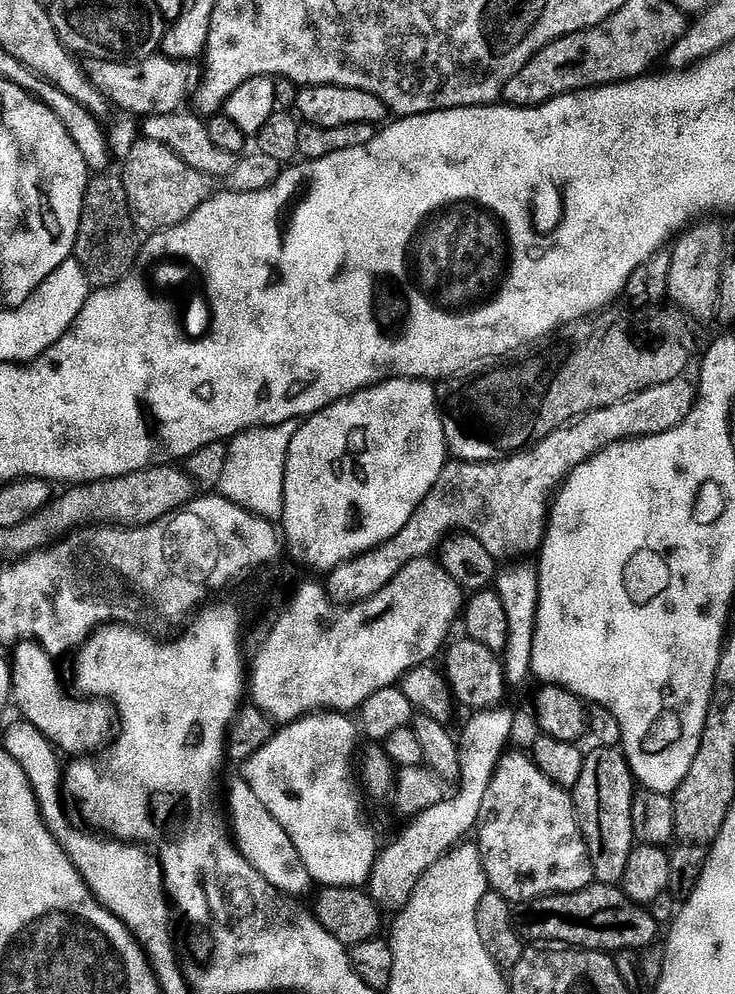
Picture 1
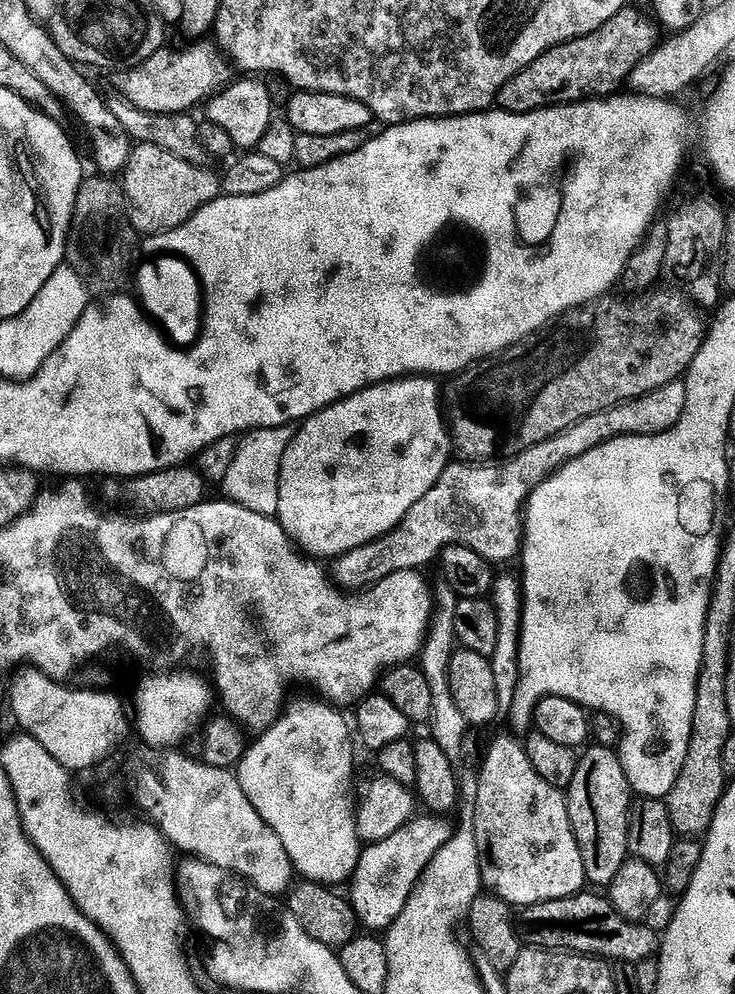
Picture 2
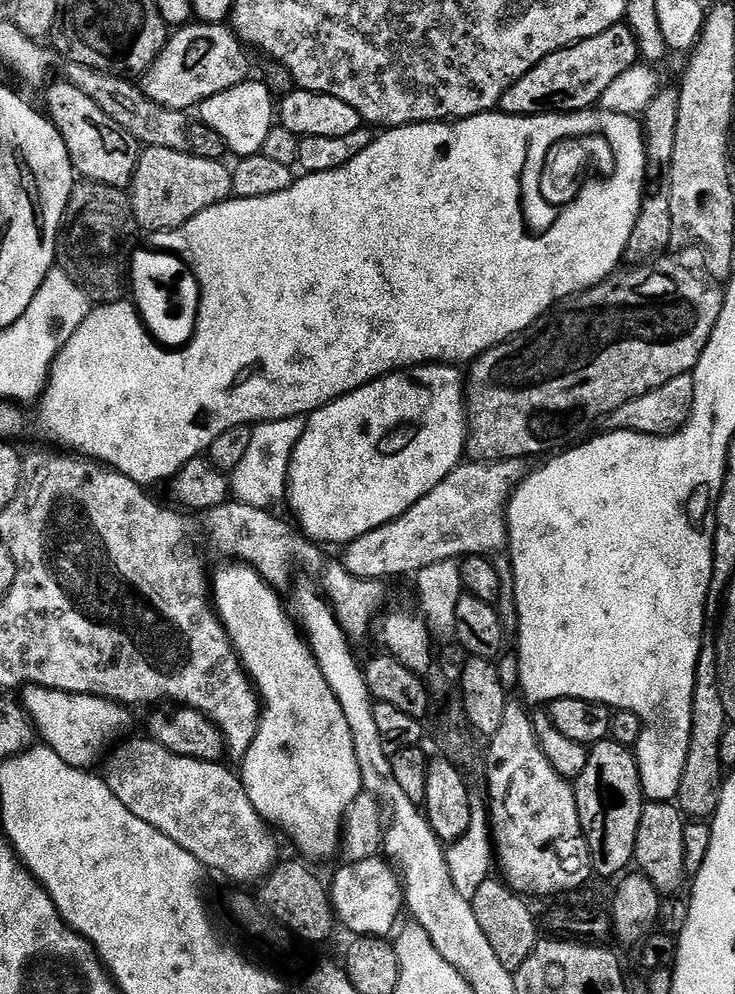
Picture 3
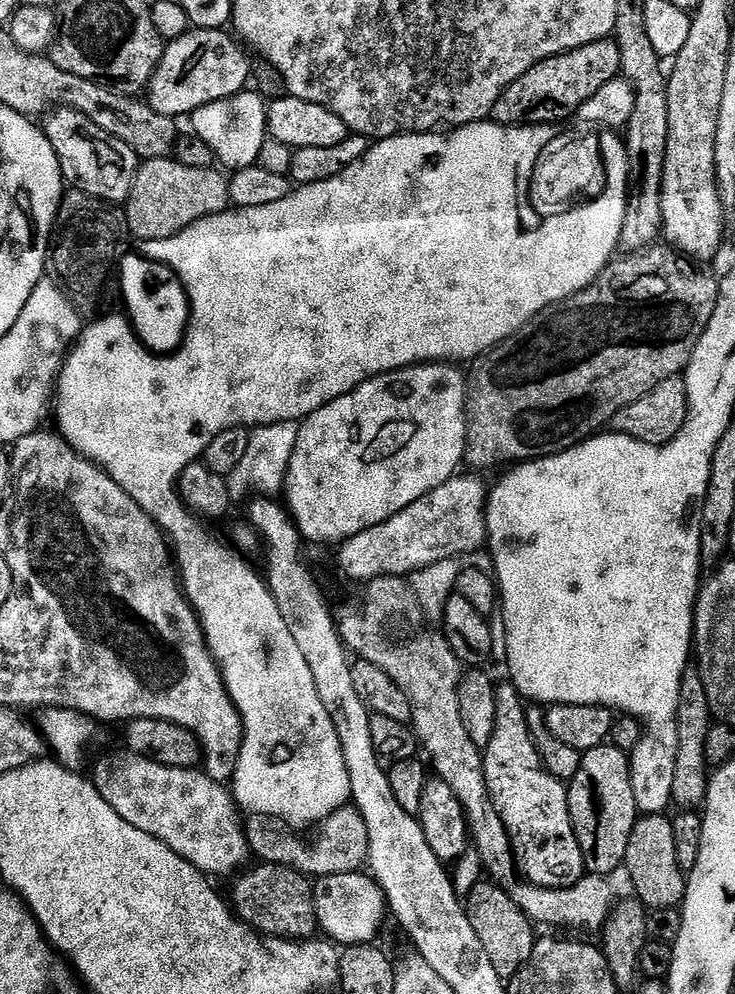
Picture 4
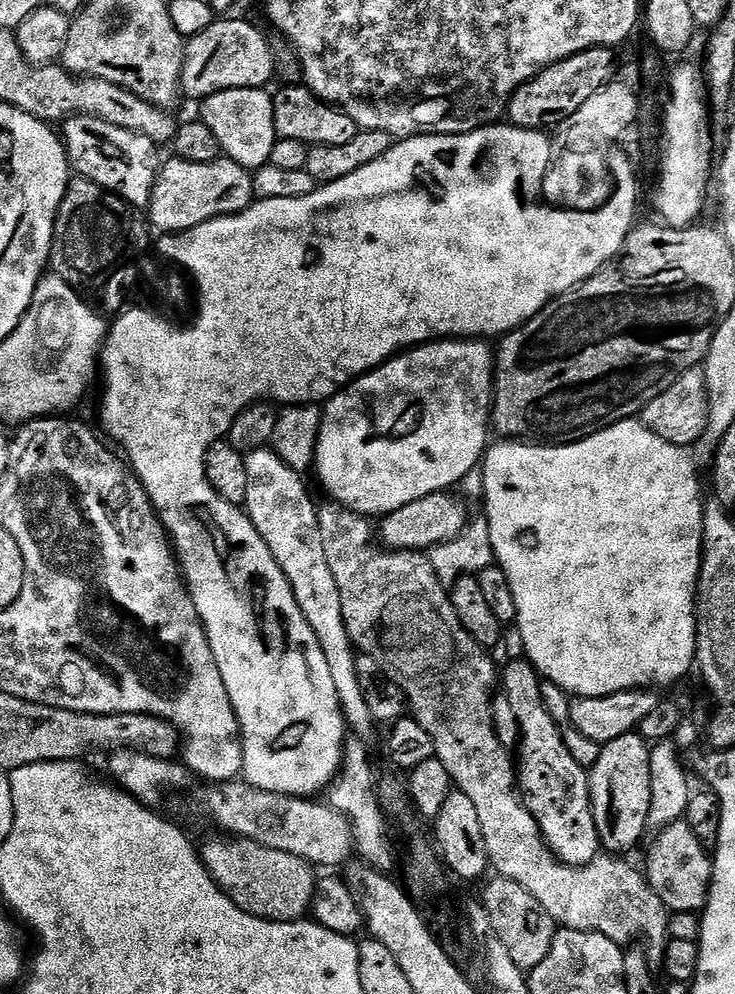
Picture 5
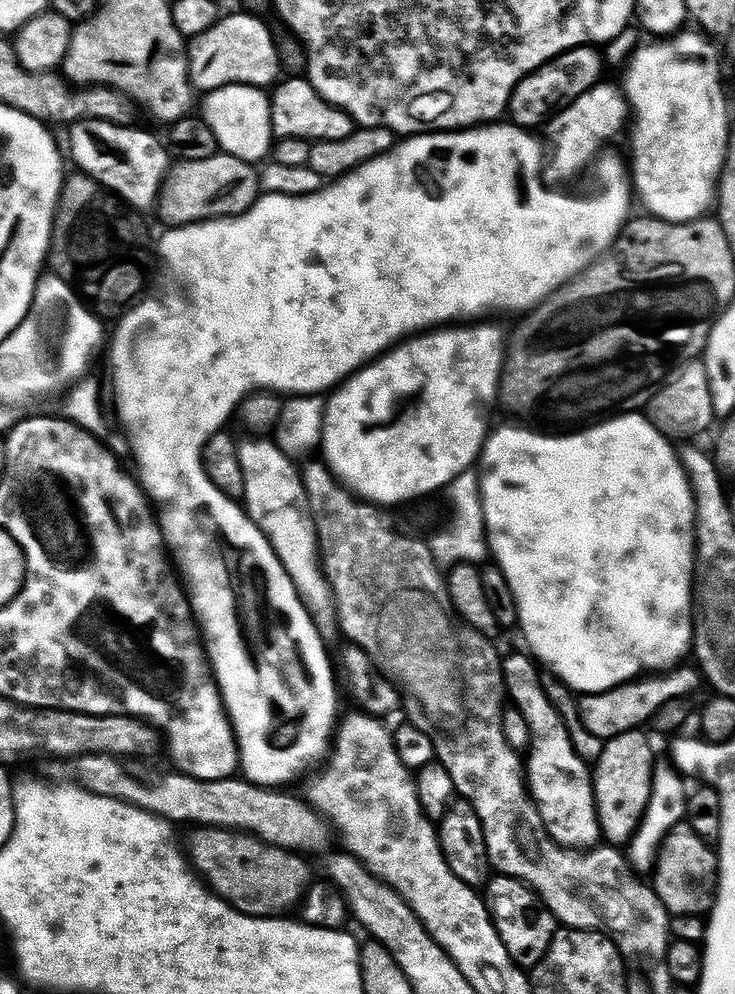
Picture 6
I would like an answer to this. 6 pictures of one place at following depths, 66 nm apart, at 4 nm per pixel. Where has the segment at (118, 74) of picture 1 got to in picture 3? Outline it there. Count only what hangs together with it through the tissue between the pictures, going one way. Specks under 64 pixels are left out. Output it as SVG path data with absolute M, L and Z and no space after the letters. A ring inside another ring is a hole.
M189 22L169 35L160 55L143 73L142 91L148 99L163 108L179 112L195 109L212 96L249 79L248 55L249 49L231 27L223 23Z

